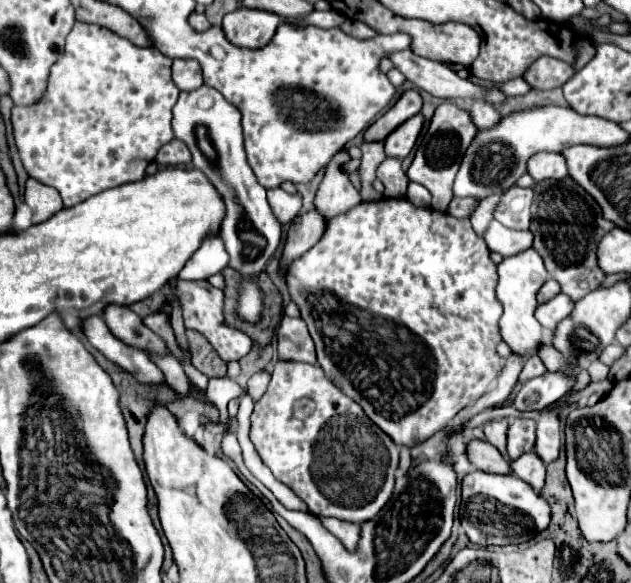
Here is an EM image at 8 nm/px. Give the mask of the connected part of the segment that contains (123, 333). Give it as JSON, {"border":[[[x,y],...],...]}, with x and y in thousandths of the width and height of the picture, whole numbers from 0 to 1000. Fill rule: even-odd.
{"border":[[[174,525],[174,532],[168,532],[165,539],[165,549],[193,587],[219,593],[222,600],[263,604],[263,590],[238,563],[231,563],[225,545],[209,532],[197,525]]]}

